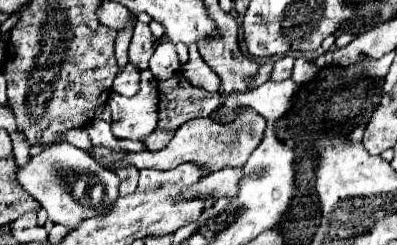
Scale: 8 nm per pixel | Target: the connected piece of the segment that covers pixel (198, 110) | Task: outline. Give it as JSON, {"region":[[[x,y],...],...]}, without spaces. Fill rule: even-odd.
{"region":[[[176,71],[170,79],[166,79],[166,81],[158,81],[158,99],[160,99],[160,103],[158,103],[158,127],[156,127],[156,131],[152,131],[148,137],[144,137],[144,145],[146,145],[146,149],[150,149],[150,151],[158,151],[158,149],[164,149],[168,143],[170,143],[170,139],[174,137],[174,133],[176,133],[176,129],[182,125],[182,123],[186,123],[186,121],[190,121],[190,119],[194,119],[194,117],[208,117],[220,103],[222,103],[222,95],[220,93],[208,93],[206,89],[202,89],[202,87],[194,87],[194,85],[190,85],[188,83],[188,79],[182,75],[182,71]]]}

